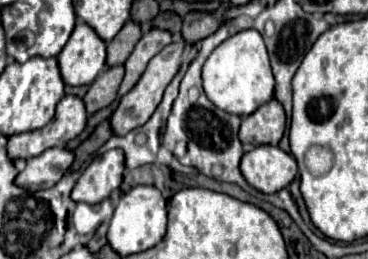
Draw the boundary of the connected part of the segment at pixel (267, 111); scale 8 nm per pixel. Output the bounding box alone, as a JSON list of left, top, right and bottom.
[240,100,286,146]

